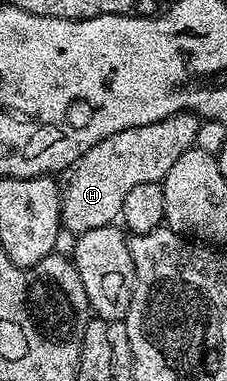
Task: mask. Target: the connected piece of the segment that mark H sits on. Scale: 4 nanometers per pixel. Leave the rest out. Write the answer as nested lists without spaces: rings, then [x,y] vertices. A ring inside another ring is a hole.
[[[185,112],[170,116],[166,120],[158,120],[154,124],[126,128],[122,132],[114,132],[114,136],[106,136],[106,140],[98,140],[98,144],[87,150],[67,175],[68,187],[66,185],[63,187],[60,200],[60,220],[63,229],[73,230],[73,235],[79,236],[90,232],[90,228],[113,225],[123,215],[124,201],[131,190],[138,188],[138,184],[163,183],[166,172],[174,168],[178,156],[196,146],[196,137],[201,125],[201,119],[197,115]]]

